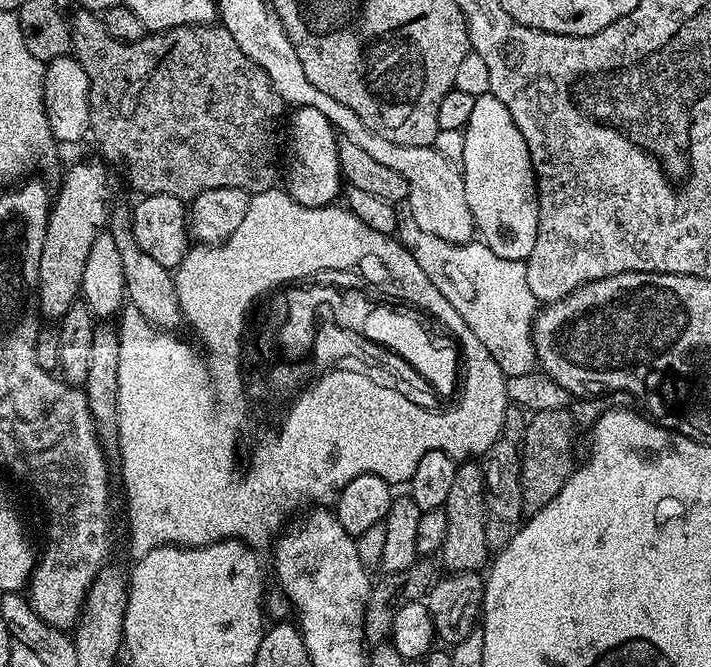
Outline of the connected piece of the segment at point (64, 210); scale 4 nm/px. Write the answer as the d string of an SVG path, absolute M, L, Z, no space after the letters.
M76 164L64 176L60 184L60 193L55 193L50 204L46 238L42 242L42 262L38 262L38 278L40 287L38 299L40 301L41 317L49 321L59 321L60 317L70 310L70 306L77 303L81 295L82 274L86 271L86 258L90 258L90 246L94 242L96 233L109 223L110 207L108 208L108 174L100 164Z

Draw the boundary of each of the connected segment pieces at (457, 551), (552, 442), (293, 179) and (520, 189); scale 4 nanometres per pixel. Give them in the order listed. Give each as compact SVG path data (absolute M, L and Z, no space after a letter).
M457 463L454 470L454 482L451 483L450 494L446 497L443 509L448 516L448 525L446 526L446 538L438 553L438 560L448 567L445 569L449 573L475 572L483 569L489 563L490 549L486 542L486 526L484 525L486 514L484 470L479 463Z
M567 407L533 411L524 425L524 439L520 446L520 489L525 517L538 514L550 498L566 486L574 471L572 464L572 416Z
M314 106L291 109L286 124L286 171L282 176L283 187L290 199L317 208L325 208L336 200L340 184L342 188L337 143L338 133L326 114L314 110Z
M491 94L477 96L474 110L470 113L470 122L463 130L465 136L465 154L462 171L466 186L466 203L470 205L470 214L476 223L479 239L501 258L527 261L530 250L534 250L534 238L538 238L538 198L536 197L536 171L532 168L530 150L522 130L514 126L510 110L498 102Z

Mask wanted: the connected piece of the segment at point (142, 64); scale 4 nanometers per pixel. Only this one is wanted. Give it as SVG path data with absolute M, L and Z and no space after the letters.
M77 7L76 13L71 13L72 52L77 62L86 70L86 78L90 78L90 136L100 143L100 148L108 156L117 156L128 163L128 176L140 194L170 194L179 200L187 201L206 190L218 190L222 186L234 186L246 190L250 194L267 192L275 188L282 172L282 121L286 116L284 99L270 86L270 78L257 64L250 62L242 50L238 50L238 42L230 38L228 31L219 23L187 24L171 28L165 32L145 34L138 42L127 44L110 38L103 19L97 13L87 12L85 8Z

